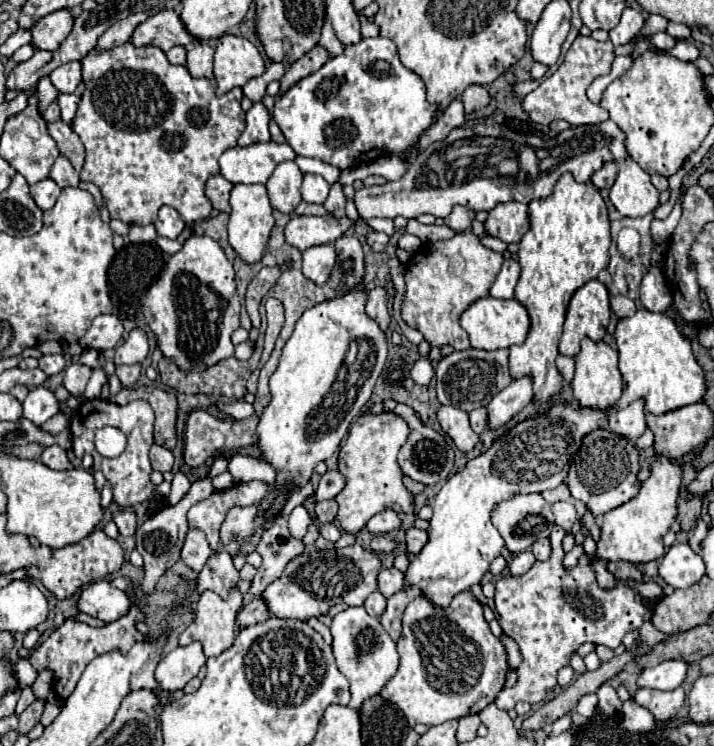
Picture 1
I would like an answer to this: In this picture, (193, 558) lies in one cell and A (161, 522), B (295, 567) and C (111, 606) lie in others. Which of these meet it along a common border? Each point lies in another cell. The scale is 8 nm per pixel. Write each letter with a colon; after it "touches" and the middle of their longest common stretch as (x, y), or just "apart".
A: touches (182, 543)
B: apart
C: apart

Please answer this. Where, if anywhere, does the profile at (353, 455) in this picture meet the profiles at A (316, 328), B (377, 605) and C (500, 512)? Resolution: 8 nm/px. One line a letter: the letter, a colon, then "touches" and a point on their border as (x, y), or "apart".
A: touches (352, 423)
B: apart
C: apart

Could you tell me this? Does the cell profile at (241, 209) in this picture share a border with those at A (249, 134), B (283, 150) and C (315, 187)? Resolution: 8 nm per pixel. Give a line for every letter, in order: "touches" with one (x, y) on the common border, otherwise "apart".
A: apart
B: touches (250, 184)
C: apart

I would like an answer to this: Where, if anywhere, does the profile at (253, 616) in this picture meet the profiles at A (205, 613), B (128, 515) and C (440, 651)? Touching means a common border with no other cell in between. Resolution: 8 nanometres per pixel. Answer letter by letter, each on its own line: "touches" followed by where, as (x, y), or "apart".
A: touches (235, 619)
B: apart
C: apart

